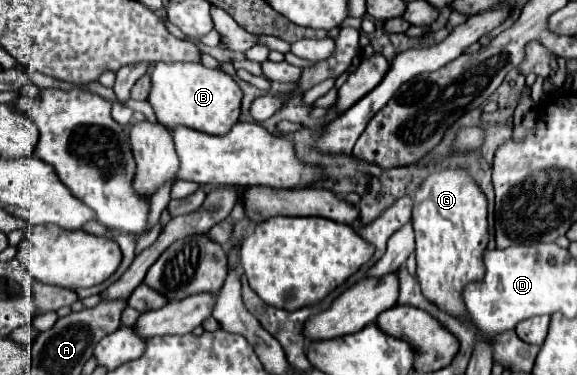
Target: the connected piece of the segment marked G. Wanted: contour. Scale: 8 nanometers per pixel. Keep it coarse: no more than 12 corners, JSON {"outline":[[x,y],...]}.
{"outline":[[465,168],[413,194],[417,280],[467,318],[481,280],[487,198]]}

